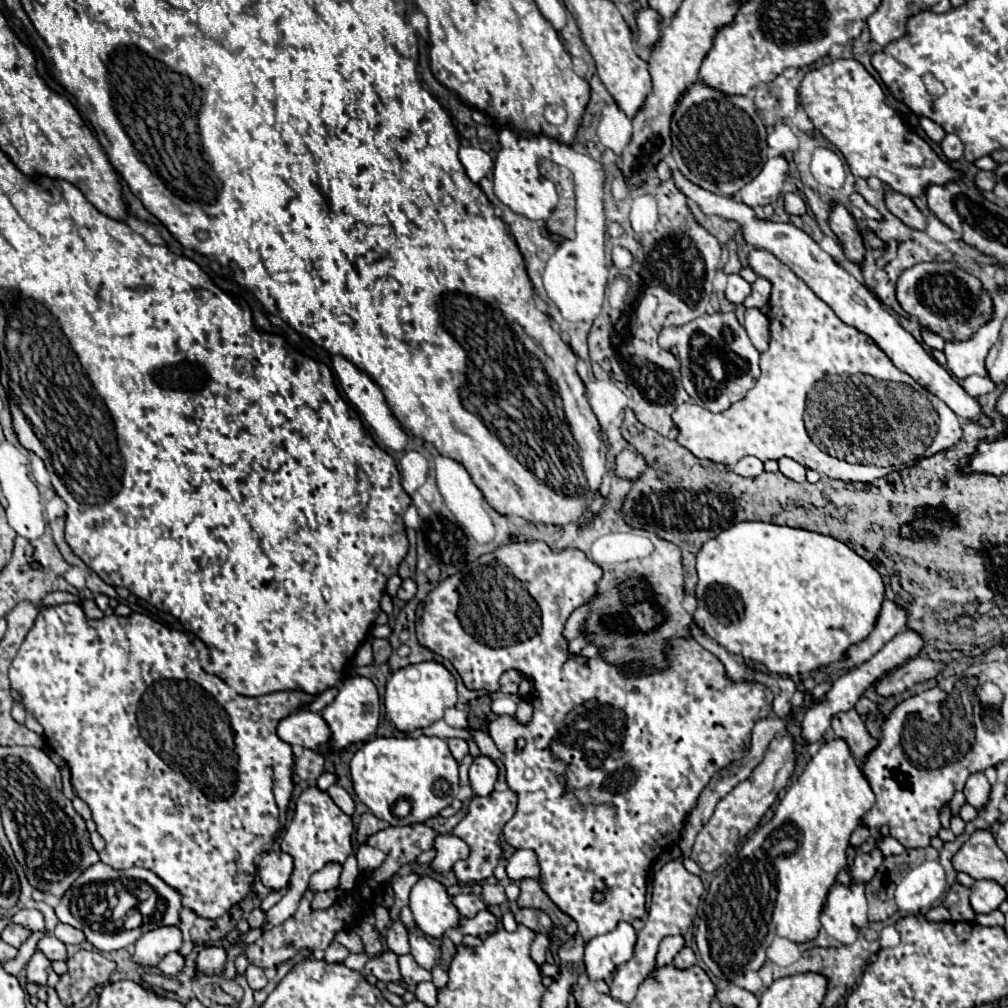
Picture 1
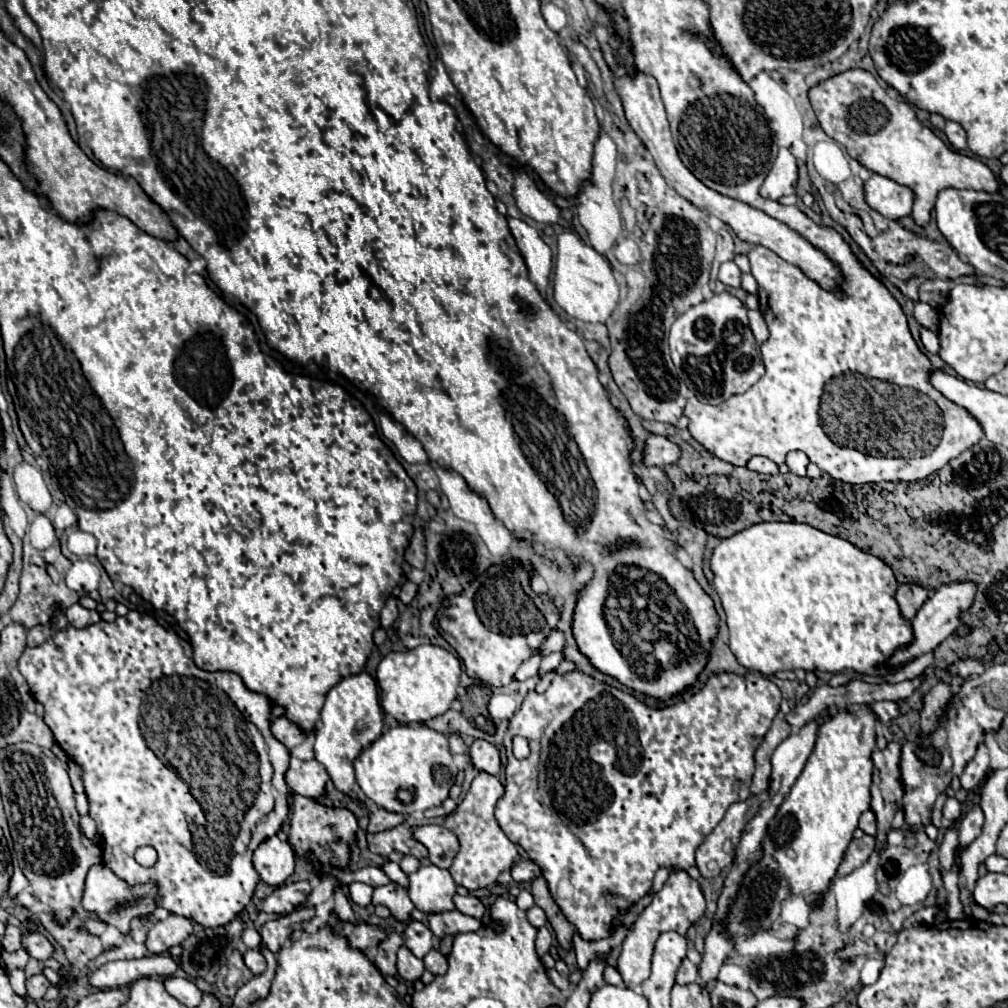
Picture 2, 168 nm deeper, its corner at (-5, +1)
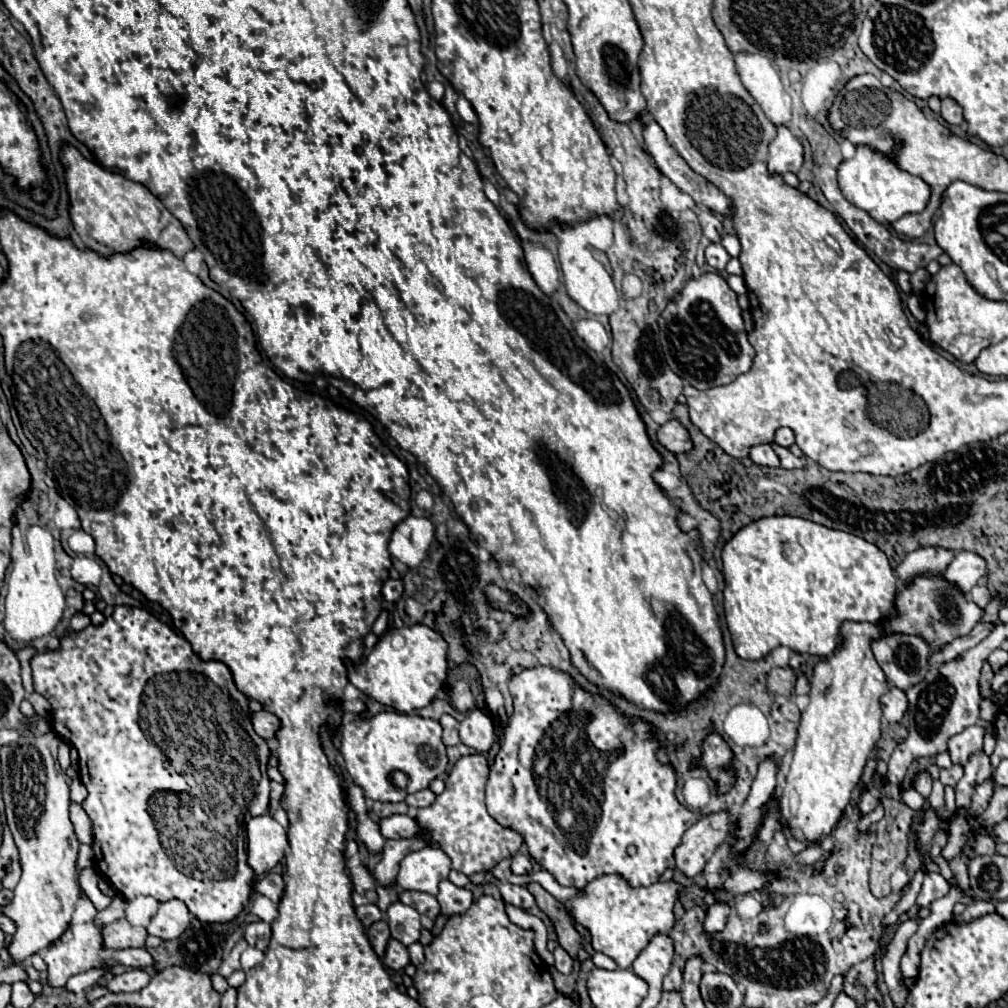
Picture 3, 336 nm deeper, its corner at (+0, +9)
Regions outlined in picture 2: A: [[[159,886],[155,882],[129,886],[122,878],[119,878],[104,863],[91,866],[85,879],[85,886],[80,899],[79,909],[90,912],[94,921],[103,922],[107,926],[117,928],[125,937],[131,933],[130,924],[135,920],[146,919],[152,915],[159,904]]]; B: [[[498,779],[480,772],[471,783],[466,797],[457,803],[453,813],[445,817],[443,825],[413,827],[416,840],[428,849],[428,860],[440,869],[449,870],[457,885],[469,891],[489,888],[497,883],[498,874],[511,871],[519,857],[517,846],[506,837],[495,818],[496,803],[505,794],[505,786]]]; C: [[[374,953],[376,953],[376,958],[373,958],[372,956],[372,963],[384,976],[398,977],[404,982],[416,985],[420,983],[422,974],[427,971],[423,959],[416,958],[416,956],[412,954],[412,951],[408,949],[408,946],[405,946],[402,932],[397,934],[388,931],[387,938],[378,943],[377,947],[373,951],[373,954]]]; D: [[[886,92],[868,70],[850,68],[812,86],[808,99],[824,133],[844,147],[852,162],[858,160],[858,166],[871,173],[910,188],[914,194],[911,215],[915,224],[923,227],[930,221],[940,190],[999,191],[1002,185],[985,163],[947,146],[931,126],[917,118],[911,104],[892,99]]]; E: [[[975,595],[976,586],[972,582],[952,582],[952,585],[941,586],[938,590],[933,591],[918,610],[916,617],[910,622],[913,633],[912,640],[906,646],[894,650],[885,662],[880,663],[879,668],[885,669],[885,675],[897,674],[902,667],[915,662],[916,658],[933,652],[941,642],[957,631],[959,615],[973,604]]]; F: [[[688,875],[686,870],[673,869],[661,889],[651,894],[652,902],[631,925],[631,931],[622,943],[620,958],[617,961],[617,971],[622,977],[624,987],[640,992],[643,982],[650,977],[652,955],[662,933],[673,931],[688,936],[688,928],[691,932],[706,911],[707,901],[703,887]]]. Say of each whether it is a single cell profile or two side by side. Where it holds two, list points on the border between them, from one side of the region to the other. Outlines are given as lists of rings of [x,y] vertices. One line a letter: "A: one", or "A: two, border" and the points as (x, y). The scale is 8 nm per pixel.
A: one
B: two, border (443, 825), (456, 836), (459, 842), (459, 850), (449, 869)
C: two, border (404, 945), (396, 952), (396, 974), (398, 976)
D: one
E: one
F: one

